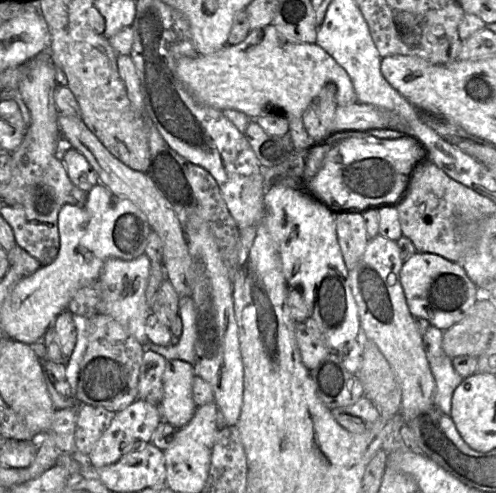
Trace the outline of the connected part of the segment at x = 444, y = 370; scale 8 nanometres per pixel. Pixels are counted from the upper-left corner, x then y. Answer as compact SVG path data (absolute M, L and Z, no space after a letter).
M446 355L427 356L435 381L434 405L445 414L451 413L451 400L457 386L464 379L454 369L452 359Z

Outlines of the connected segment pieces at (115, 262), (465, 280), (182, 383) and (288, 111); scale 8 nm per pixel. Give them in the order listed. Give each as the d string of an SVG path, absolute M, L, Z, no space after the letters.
M144 254L125 261L117 258L108 259L101 271L99 281L103 284L103 312L119 322L137 341L148 342L145 332L146 319L151 314L146 299L146 289L150 277L151 262Z
M416 252L406 260L400 271L400 282L411 315L427 320L441 331L462 321L480 298L478 288L460 263L433 253Z
M166 360L162 376L163 399L159 408L163 420L176 429L187 425L197 408L192 396L194 376L193 368L188 362Z
M273 24L251 30L241 43L225 45L213 54L181 58L176 75L201 104L220 111L238 110L252 120L270 114L281 115L289 122L301 118L329 82L337 87L339 107L357 102L349 75L327 52L315 43L289 41Z

